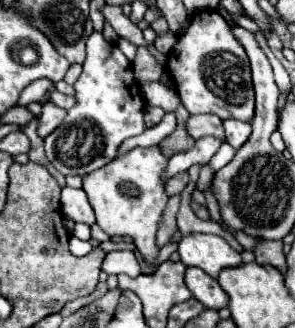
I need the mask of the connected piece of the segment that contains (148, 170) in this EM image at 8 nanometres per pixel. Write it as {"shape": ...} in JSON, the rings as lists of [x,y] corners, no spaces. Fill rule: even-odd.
{"shape":[[[158,146],[134,148],[124,156],[112,160],[108,166],[94,170],[92,174],[86,174],[82,184],[82,190],[86,192],[96,212],[96,224],[110,236],[134,238],[136,248],[148,262],[152,262],[158,254],[156,230],[168,202],[168,196],[160,182],[160,174],[166,168],[166,164],[168,158],[162,156]]]}

